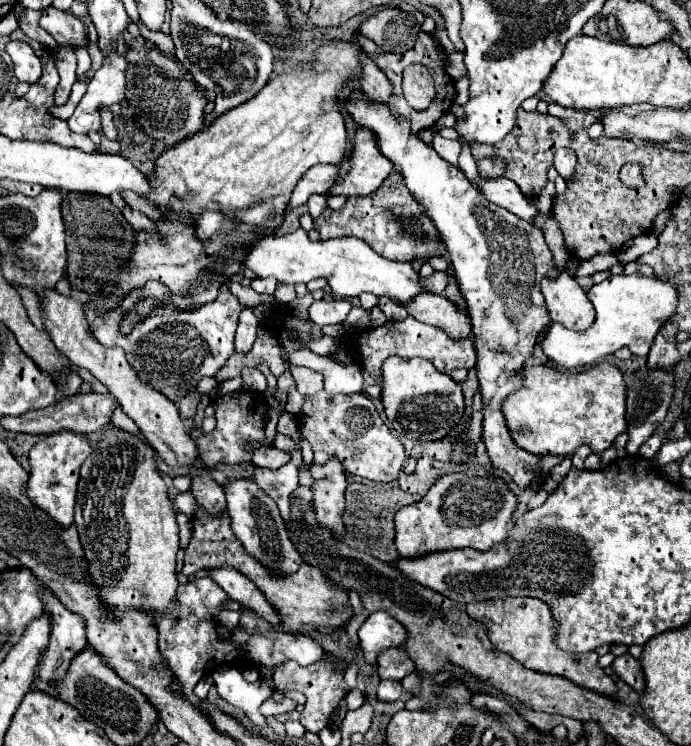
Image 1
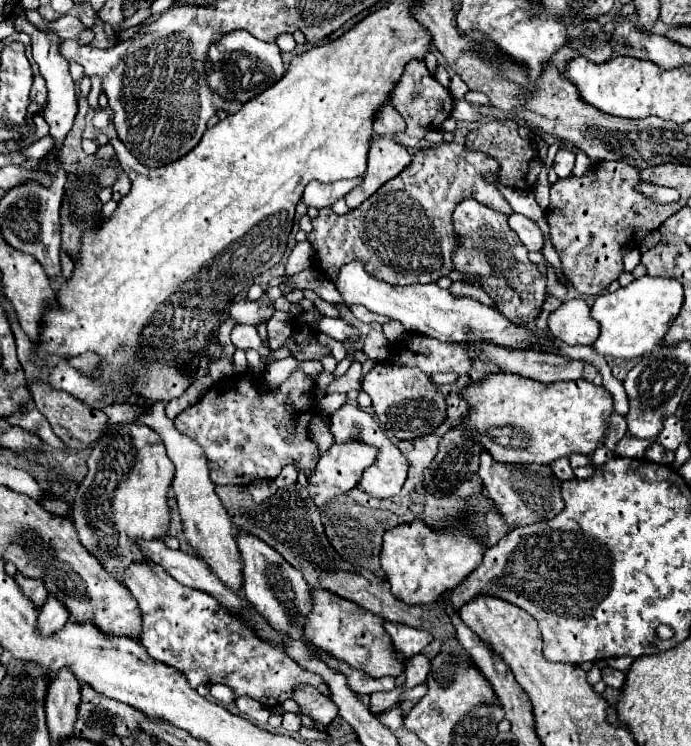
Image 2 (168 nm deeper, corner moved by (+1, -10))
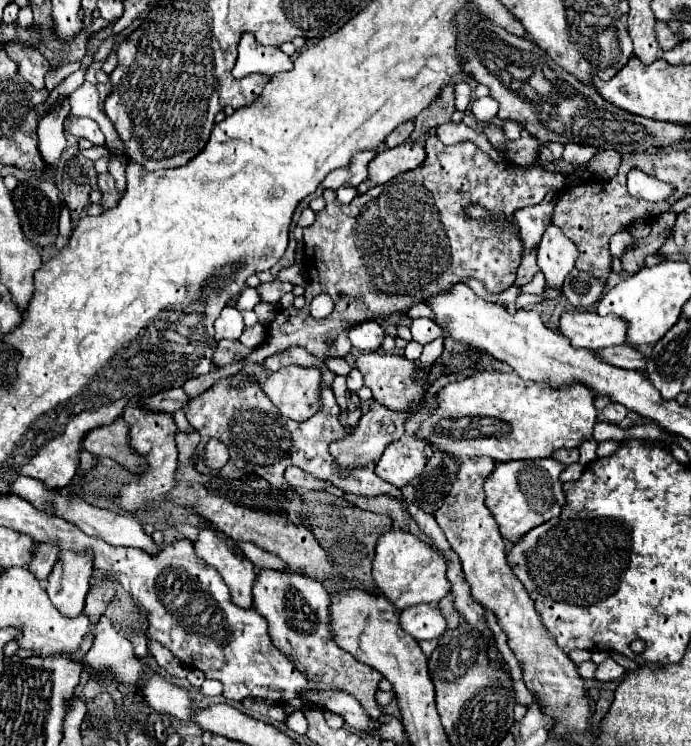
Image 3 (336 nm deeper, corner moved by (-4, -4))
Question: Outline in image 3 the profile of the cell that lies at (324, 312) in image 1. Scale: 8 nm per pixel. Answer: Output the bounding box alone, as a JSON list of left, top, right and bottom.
[348,321,384,351]

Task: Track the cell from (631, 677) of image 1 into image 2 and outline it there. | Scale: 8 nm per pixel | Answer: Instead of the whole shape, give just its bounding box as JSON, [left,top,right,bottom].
[603,667,625,689]

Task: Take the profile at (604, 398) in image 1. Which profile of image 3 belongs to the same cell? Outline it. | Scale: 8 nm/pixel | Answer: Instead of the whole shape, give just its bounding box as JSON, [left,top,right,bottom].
[416,371,598,461]

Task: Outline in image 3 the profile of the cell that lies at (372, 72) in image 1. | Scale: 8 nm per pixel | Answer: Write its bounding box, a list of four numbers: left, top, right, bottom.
[386,123,414,147]

